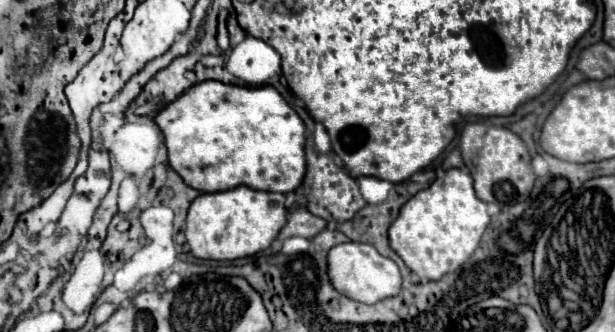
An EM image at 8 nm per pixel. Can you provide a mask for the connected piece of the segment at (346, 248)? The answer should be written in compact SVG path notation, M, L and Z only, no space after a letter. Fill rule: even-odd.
M360 242L338 244L328 252L328 276L340 294L364 304L376 304L380 300L392 298L402 288L402 274L398 264L386 256L380 256L372 244Z

